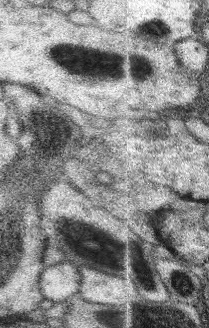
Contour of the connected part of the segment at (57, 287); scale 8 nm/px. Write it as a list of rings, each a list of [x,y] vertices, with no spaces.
[[[63,261],[45,267],[39,276],[39,289],[43,299],[54,303],[64,303],[79,292],[80,275],[76,267]]]

